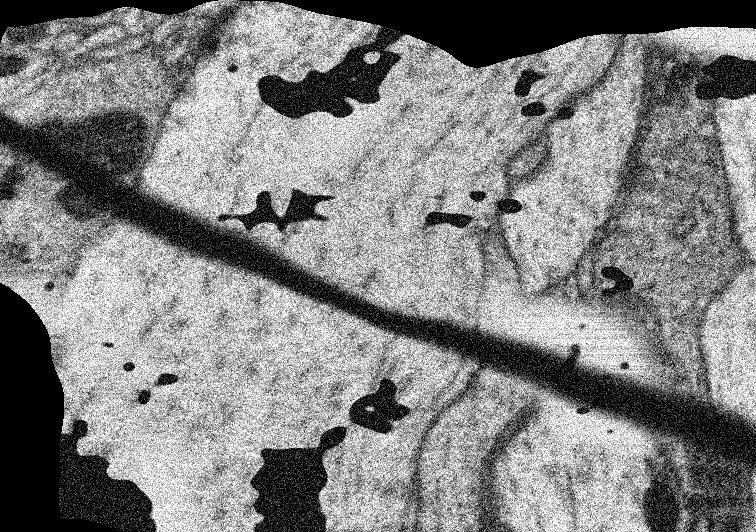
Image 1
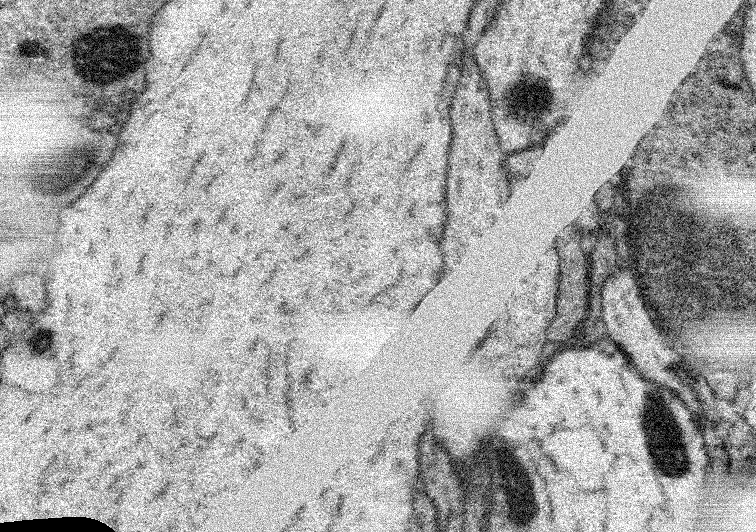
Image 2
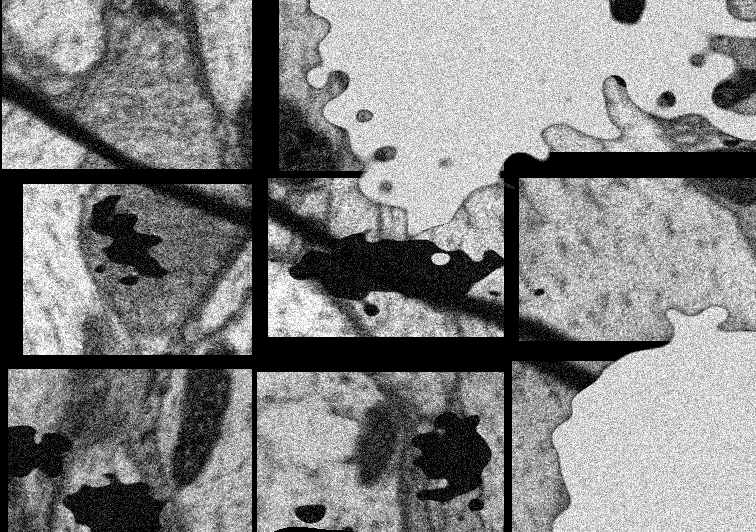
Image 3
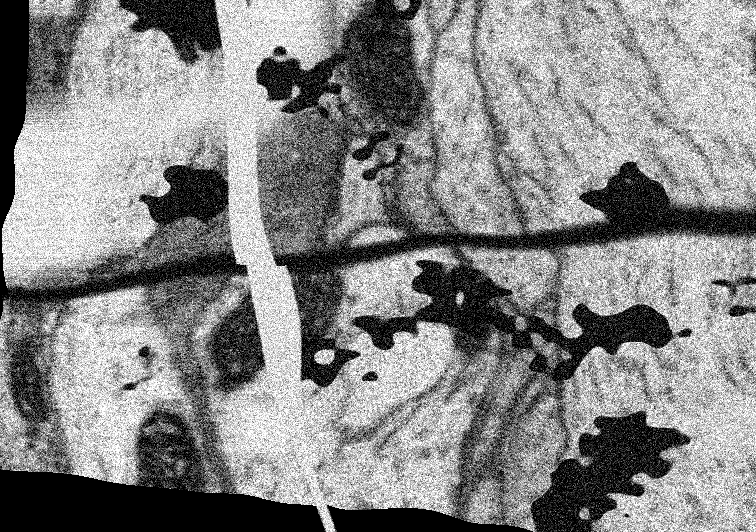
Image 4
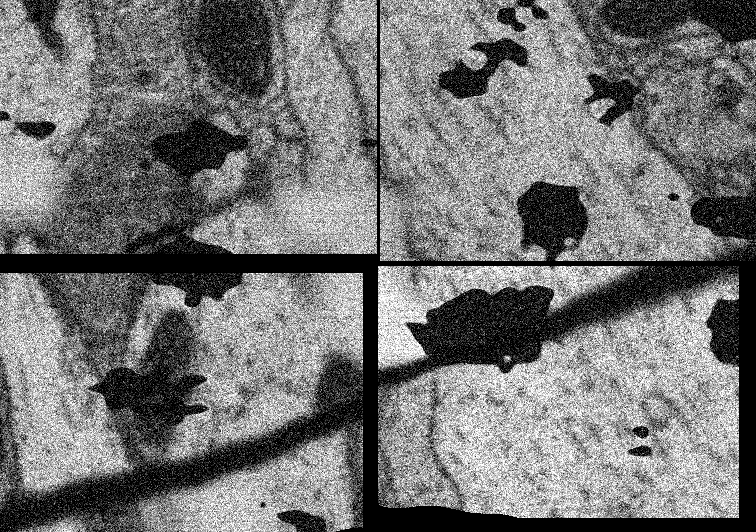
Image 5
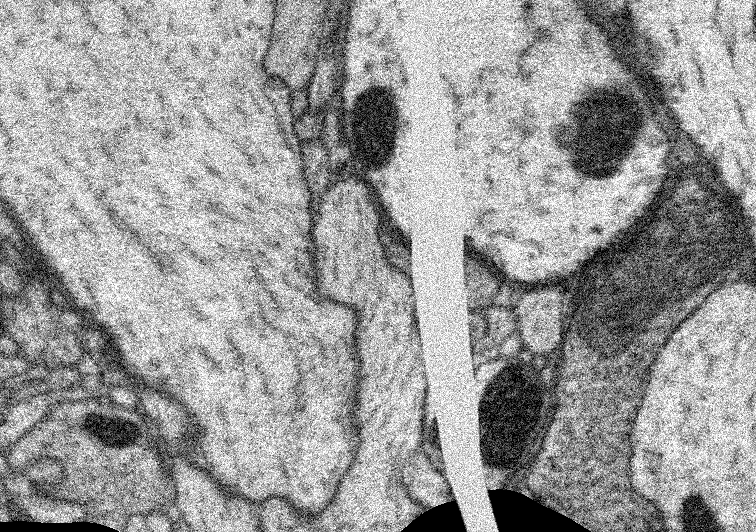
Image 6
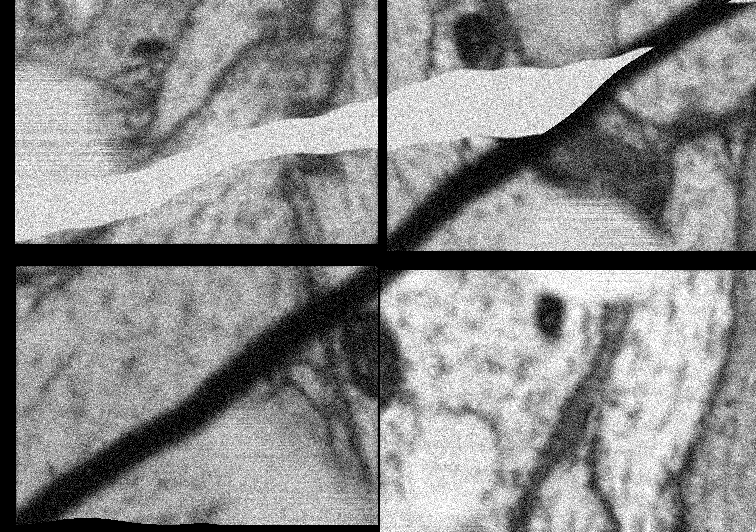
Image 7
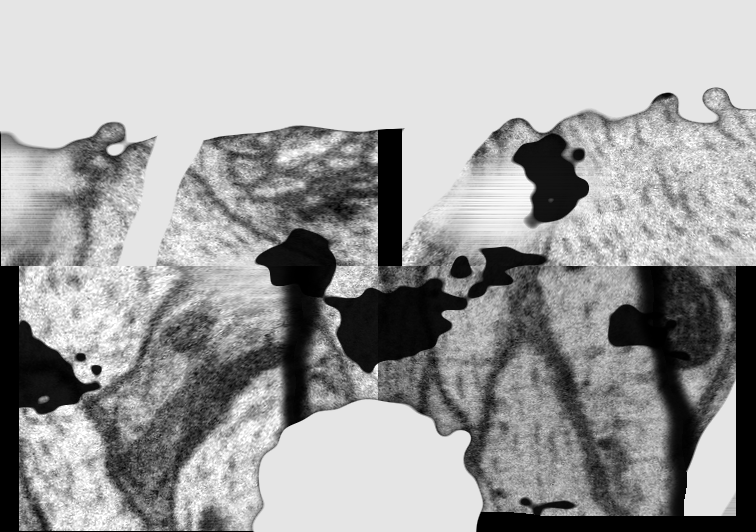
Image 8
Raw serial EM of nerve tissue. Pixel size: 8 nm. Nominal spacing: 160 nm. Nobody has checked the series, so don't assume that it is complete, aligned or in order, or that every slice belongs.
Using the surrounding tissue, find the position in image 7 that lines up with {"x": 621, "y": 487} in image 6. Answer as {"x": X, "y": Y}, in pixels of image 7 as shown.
{"x": 613, "y": 6}

